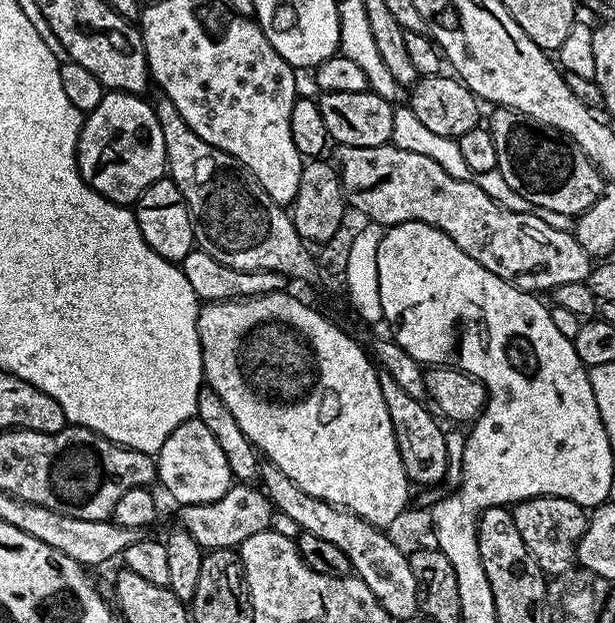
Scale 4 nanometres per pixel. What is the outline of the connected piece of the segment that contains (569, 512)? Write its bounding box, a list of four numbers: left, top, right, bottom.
[511,495,589,577]

